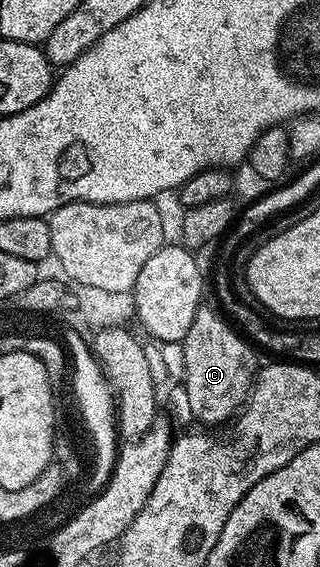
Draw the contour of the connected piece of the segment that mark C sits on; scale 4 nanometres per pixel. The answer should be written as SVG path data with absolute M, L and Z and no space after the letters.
M198 308L195 322L191 322L191 330L187 330L184 340L180 341L185 367L185 400L189 403L190 414L201 426L224 425L236 417L249 397L249 389L253 387L253 377L259 367L257 356L253 353L254 345L214 308Z

